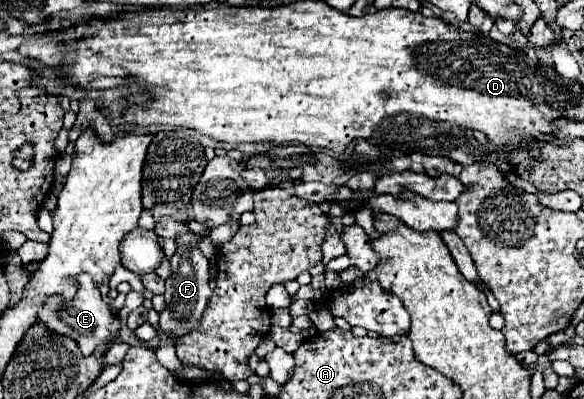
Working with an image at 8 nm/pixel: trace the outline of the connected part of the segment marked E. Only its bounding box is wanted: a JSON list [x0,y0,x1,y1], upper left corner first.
[38,276,120,356]

